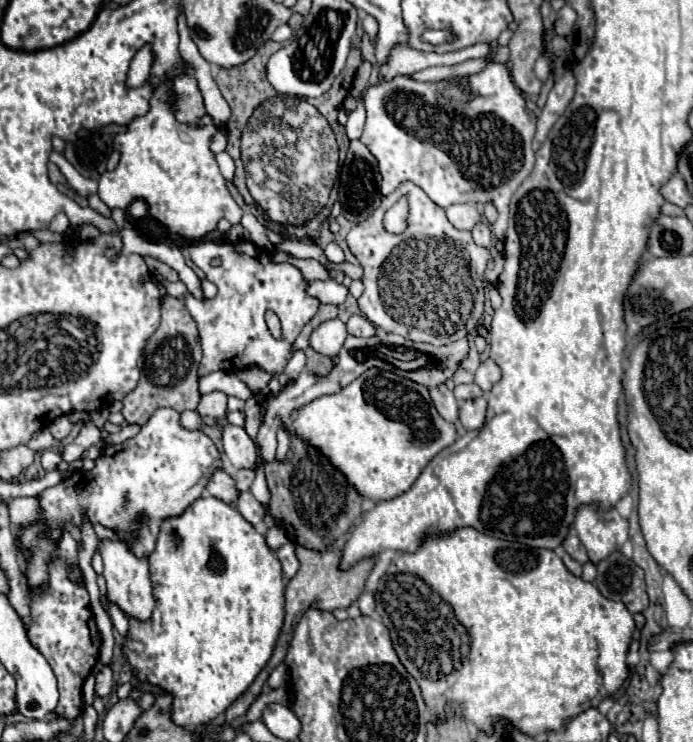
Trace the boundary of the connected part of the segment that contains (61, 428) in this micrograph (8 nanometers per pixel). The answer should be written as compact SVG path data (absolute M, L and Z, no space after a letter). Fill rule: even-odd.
M59 416L59 418L55 418L55 420L49 424L49 432L53 434L53 438L63 440L63 438L67 438L67 436L69 436L71 426L73 426L73 424L69 422L69 418L67 418L67 416Z

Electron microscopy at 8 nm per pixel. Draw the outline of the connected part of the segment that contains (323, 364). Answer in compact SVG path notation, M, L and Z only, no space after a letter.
M307 348L307 366L317 374L325 374L325 372L329 372L329 368L333 368L333 360Z

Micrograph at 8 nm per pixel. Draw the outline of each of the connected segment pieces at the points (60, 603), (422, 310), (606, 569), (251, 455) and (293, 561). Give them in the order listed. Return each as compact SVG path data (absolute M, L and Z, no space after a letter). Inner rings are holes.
M53 558L49 564L49 590L47 592L31 592L31 618L33 624L27 630L27 636L31 644L47 658L51 664L57 682L59 682L59 704L55 708L55 714L65 714L69 720L75 720L83 710L83 696L81 686L83 680L89 676L91 668L99 660L99 630L93 620L89 594L83 584L75 584L67 578L69 568L65 560Z
M405 182L393 194L385 196L381 200L381 206L373 212L371 218L351 228L351 232L347 234L347 244L365 270L363 274L365 292L359 298L359 308L363 316L371 320L377 328L391 334L399 334L409 340L443 346L467 336L483 316L485 298L481 292L483 290L481 274L487 266L487 260L491 258L489 250L473 244L471 232L461 232L453 228L445 216L445 210L437 208L437 204L433 204L429 196L425 196L425 192L421 192L421 188L417 188L415 184ZM401 196L407 196L409 200L409 228L405 234L393 236L383 228L383 214Z
M613 552L605 560L597 562L595 586L605 598L625 602L633 614L643 612L649 606L643 570L621 552Z
M233 424L223 426L223 448L235 468L253 468L255 466L257 448L253 440L247 436L245 428L233 426Z
M289 542L289 544L281 546L281 548L277 550L277 558L279 558L279 562L281 562L281 568L283 568L283 576L285 576L287 580L291 580L291 578L295 576L297 568L299 568L299 560L297 560L297 556L295 556L293 544Z

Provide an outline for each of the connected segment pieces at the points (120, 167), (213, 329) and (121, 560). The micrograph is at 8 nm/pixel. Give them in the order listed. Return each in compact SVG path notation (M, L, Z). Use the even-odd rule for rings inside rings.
M155 86L147 114L135 116L127 124L127 130L113 138L111 146L121 154L121 160L113 172L101 176L99 198L111 210L125 210L133 200L143 200L153 218L189 240L213 232L221 218L239 224L243 210L229 194L227 180L221 176L215 154L211 152L215 132L217 126L209 114L201 116L197 124L179 122L171 110L165 86Z
M201 240L195 244L189 244L189 258L205 272L207 280L211 280L217 286L217 296L207 300L197 300L191 294L185 294L185 306L191 312L193 320L199 326L199 338L201 338L201 346L203 346L203 360L199 364L199 378L203 378L209 372L215 370L225 370L225 372L239 372L247 366L259 366L265 372L277 376L283 372L285 364L289 362L289 358L293 356L293 342L299 336L301 328L315 316L317 308L319 308L319 300L307 294L307 286L309 282L303 278L303 274L299 272L299 268L291 266L289 262L273 262L273 258L259 246L255 246L249 240L239 240L239 242L223 242L223 244L215 244L209 240ZM213 256L221 256L221 266L213 268L211 260ZM265 310L273 310L279 320L281 320L281 340L273 338L265 326Z
M113 538L113 540L103 540L99 544L99 552L103 556L103 564L105 564L105 582L107 582L107 594L113 600L113 604L117 604L121 608L121 612L127 618L137 618L141 622L151 618L151 612L155 608L155 598L153 598L153 588L151 588L151 580L149 580L149 564L143 558L137 558L125 542Z

